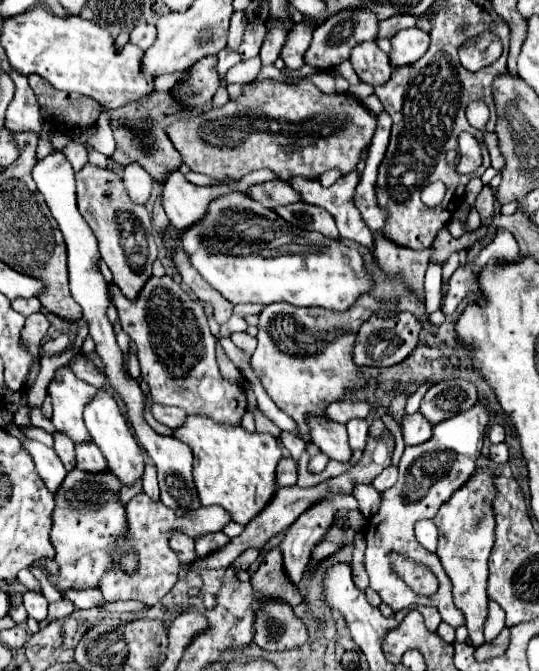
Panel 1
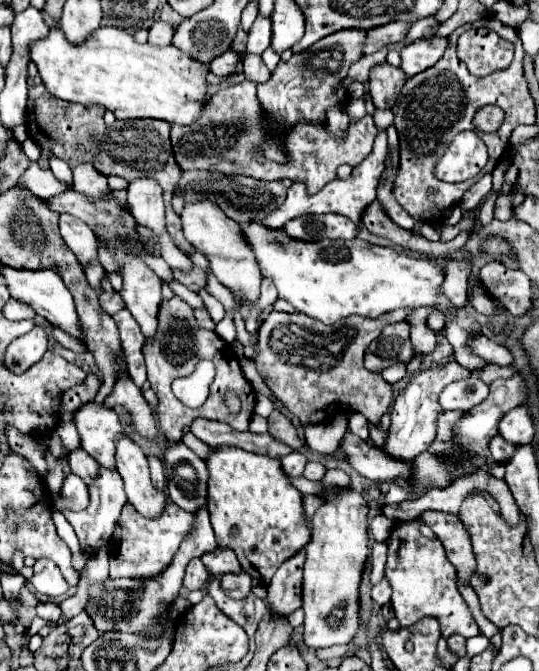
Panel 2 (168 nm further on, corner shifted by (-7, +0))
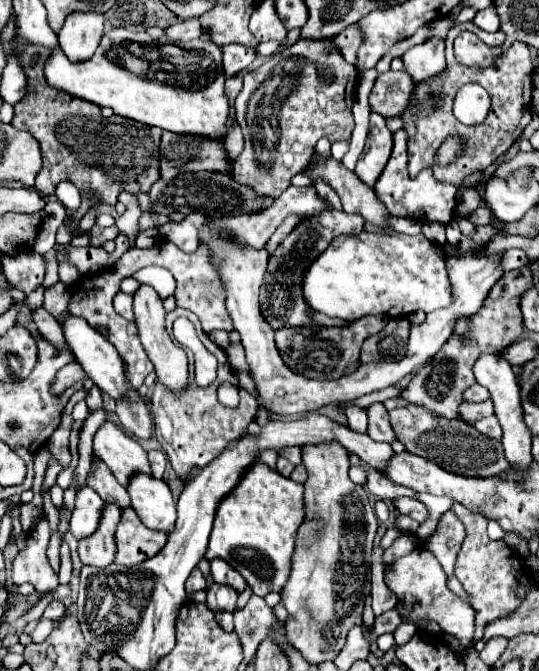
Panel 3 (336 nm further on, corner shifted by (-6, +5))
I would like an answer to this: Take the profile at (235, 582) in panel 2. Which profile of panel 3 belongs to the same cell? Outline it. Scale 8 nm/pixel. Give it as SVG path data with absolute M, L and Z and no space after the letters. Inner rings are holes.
M211 585L211 595L215 599L207 601L207 607L217 613L217 611L233 611L235 609L235 601L237 601L237 591L227 587L227 585Z

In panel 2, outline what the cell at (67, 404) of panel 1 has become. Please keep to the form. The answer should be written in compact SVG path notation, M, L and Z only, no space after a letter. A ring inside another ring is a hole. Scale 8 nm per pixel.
M92 400L74 410L72 422L80 434L82 448L102 466L114 468L114 438L124 432L118 414L104 402L98 404Z

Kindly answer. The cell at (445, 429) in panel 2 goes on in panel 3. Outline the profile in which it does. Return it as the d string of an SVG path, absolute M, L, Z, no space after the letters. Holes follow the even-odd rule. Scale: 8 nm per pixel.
M491 399L481 401L481 403L463 403L461 405L461 417L467 423L475 423L477 419L483 419L489 415L493 415L493 401Z

